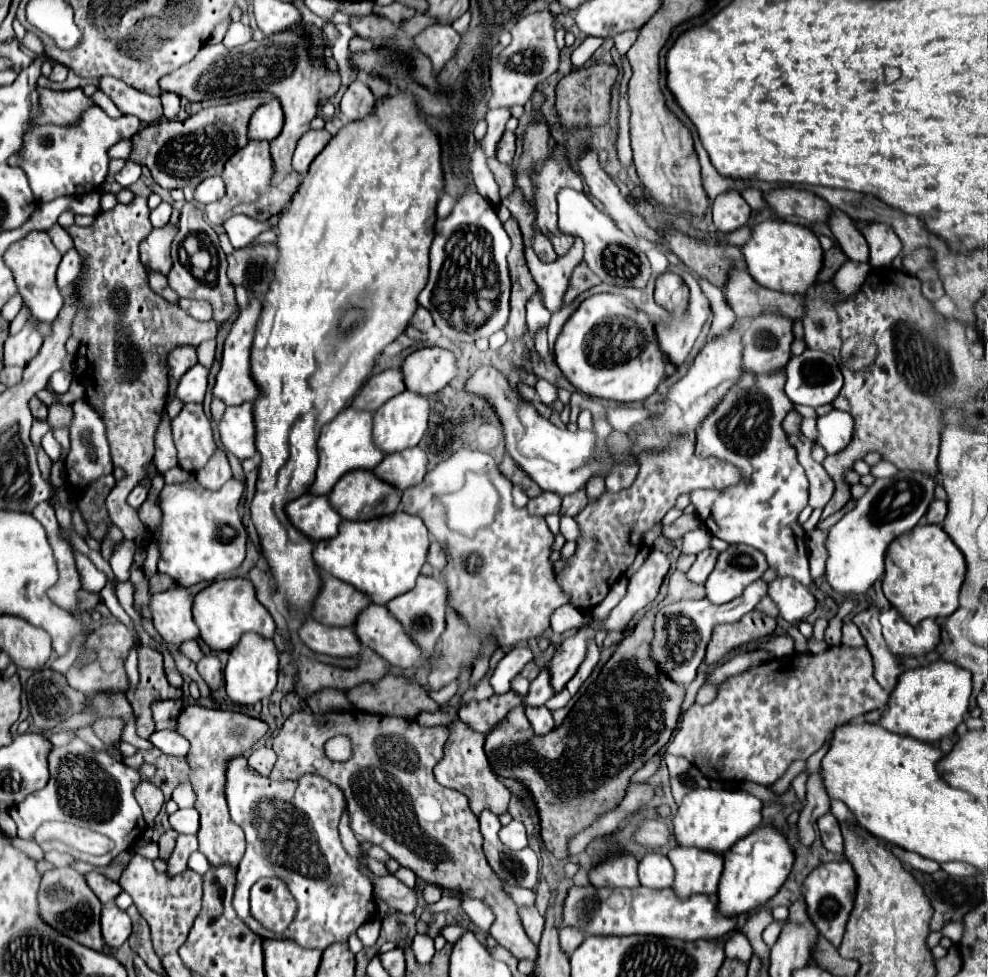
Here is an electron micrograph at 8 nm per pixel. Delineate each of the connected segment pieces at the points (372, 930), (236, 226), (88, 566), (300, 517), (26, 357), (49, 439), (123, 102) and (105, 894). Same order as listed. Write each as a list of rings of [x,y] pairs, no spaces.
[[[371,920],[369,924],[361,926],[357,930],[357,936],[359,940],[363,942],[363,948],[373,948],[377,944],[377,938],[379,938],[379,930],[381,930],[381,920]]]
[[[235,216],[235,218],[229,218],[225,224],[223,224],[233,248],[245,248],[259,232],[267,230],[269,226],[263,224],[263,222],[255,222],[247,216]]]
[[[71,546],[71,550],[75,554],[75,562],[77,562],[77,568],[79,568],[79,574],[81,574],[83,588],[89,590],[89,592],[101,592],[103,586],[105,586],[105,582],[107,582],[105,574],[101,570],[97,570],[97,566],[89,560],[87,554],[81,554],[73,546]]]
[[[305,494],[287,504],[287,516],[311,540],[325,540],[337,536],[341,516],[335,512],[327,496]]]
[[[35,320],[27,322],[19,334],[7,338],[5,356],[3,356],[5,366],[25,366],[39,352],[43,336],[33,326],[35,326]]]
[[[47,432],[47,434],[43,436],[41,444],[43,444],[45,452],[49,454],[49,458],[51,458],[53,462],[57,462],[57,460],[59,460],[59,454],[61,454],[61,446],[59,446],[59,444],[57,444],[57,440],[53,438],[53,432]]]
[[[109,76],[101,78],[99,88],[115,102],[115,106],[123,114],[133,114],[141,122],[155,122],[163,116],[159,96],[149,96],[149,94],[135,90],[135,88],[127,86],[125,82],[121,82],[117,78],[109,78]]]
[[[89,872],[89,874],[85,874],[85,880],[87,880],[89,888],[95,892],[95,896],[97,896],[103,904],[115,900],[117,894],[121,892],[121,886],[119,886],[115,880],[111,880],[111,878],[107,878],[107,876],[99,874],[99,872]]]

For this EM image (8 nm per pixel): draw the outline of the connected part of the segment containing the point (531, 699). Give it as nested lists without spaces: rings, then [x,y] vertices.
[[[541,670],[539,676],[531,682],[531,688],[529,688],[529,694],[527,694],[525,702],[527,702],[529,706],[541,706],[541,704],[545,704],[553,694],[555,694],[555,690],[551,688],[551,674],[549,674],[549,670]]]

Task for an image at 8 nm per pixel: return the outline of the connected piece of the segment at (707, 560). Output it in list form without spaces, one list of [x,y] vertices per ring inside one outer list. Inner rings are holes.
[[[707,548],[707,550],[699,552],[699,554],[697,554],[697,560],[693,562],[693,566],[691,566],[689,572],[687,572],[687,578],[689,578],[691,582],[695,582],[695,584],[705,584],[707,576],[711,574],[711,570],[713,570],[713,566],[715,566],[715,558],[717,558],[717,550]]]

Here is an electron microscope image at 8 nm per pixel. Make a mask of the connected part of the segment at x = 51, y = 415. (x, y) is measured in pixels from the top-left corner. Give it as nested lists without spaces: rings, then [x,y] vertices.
[[[54,404],[48,408],[47,421],[53,430],[67,428],[73,420],[71,405]]]

